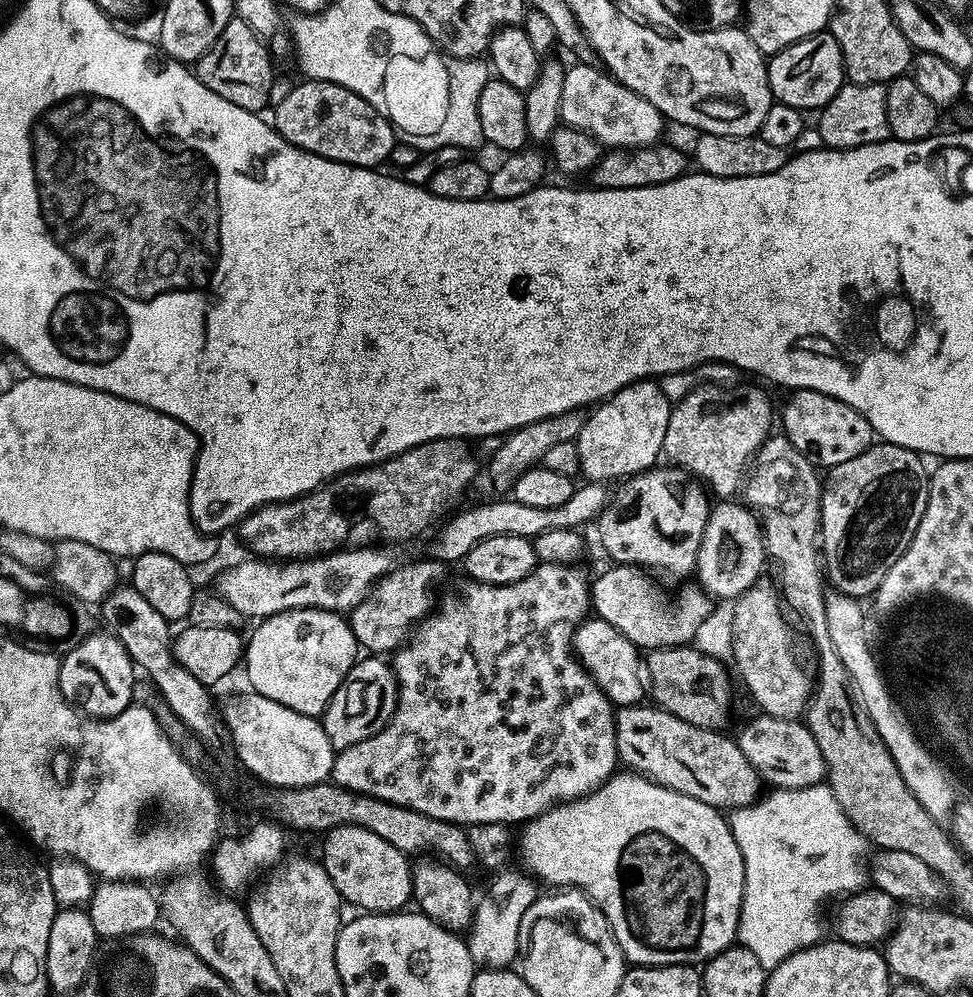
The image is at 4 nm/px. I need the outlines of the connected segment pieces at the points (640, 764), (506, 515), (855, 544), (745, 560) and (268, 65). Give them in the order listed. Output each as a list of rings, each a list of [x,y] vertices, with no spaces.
[[[643,703],[630,704],[627,706],[620,706],[615,709],[616,713],[616,755],[619,763],[625,769],[633,772],[639,772],[641,776],[647,776],[649,780],[653,780],[655,784],[666,786],[670,790],[678,790],[682,794],[686,794],[690,798],[698,798],[698,802],[706,802],[711,808],[718,808],[721,810],[731,810],[733,808],[745,808],[755,802],[761,795],[762,781],[760,775],[754,770],[754,766],[750,766],[750,762],[746,762],[746,754],[742,754],[739,743],[735,739],[732,740],[728,736],[723,736],[725,733],[720,730],[713,730],[710,728],[699,728],[690,722],[682,722],[682,718],[674,718],[674,714],[670,714],[664,708],[657,708],[649,706],[644,708]]]
[[[584,482],[573,487],[570,498],[566,498],[566,502],[562,502],[562,506],[526,506],[526,502],[518,502],[514,498],[490,498],[484,504],[476,504],[473,508],[466,508],[458,513],[453,520],[445,519],[439,525],[440,533],[436,536],[436,541],[432,544],[431,559],[441,562],[449,562],[448,560],[463,561],[466,554],[470,554],[470,550],[478,542],[482,542],[486,538],[494,538],[495,536],[527,536],[529,538],[542,534],[546,530],[566,530],[574,528],[577,530],[583,529],[583,524],[588,524],[595,521],[604,513],[604,507],[608,505],[610,492],[603,483],[600,482]]]
[[[876,442],[858,454],[858,458],[850,458],[850,462],[842,462],[827,469],[820,493],[818,548],[822,553],[822,568],[827,583],[832,583],[831,587],[835,591],[844,596],[871,597],[882,582],[886,570],[890,570],[898,558],[902,558],[914,538],[914,530],[918,530],[918,522],[922,522],[928,501],[930,472],[927,467],[924,469],[923,462],[919,452],[912,452],[897,444]]]
[[[736,502],[717,503],[720,505],[709,511],[706,530],[696,551],[695,579],[717,601],[735,601],[736,597],[761,579],[764,560],[766,564],[764,530],[756,513],[743,503],[732,503]]]
[[[233,18],[226,26],[226,30],[222,30],[222,34],[218,34],[214,46],[210,46],[210,50],[206,50],[203,58],[196,61],[194,71],[196,77],[206,87],[214,90],[214,94],[218,94],[218,98],[226,98],[226,102],[234,102],[234,106],[242,106],[242,110],[260,114],[269,107],[267,99],[274,77],[272,63],[274,63],[274,57],[268,51],[268,45],[260,39],[258,34],[254,34],[254,30],[250,30],[250,26],[246,26],[246,22],[242,22],[239,18]]]

